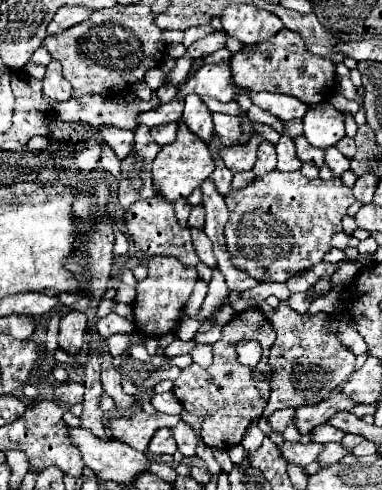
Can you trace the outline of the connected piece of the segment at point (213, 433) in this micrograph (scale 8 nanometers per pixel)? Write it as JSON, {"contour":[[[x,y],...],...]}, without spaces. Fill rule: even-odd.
{"contour":[[[259,282],[253,290],[245,290],[245,294],[241,294],[241,298],[255,300],[257,306],[251,306],[243,314],[237,314],[229,324],[223,326],[221,340],[213,344],[213,366],[209,370],[203,370],[197,364],[191,364],[189,368],[181,371],[181,378],[173,381],[173,393],[181,400],[185,410],[189,410],[191,414],[195,414],[203,420],[201,436],[207,446],[219,448],[219,450],[229,450],[231,446],[237,446],[241,442],[245,430],[249,428],[249,424],[261,416],[261,412],[269,400],[269,384],[255,382],[251,378],[251,368],[239,364],[237,344],[245,338],[257,340],[263,348],[263,356],[261,356],[259,364],[255,366],[255,370],[263,370],[267,356],[269,356],[269,348],[275,342],[275,334],[273,334],[273,328],[269,326],[267,318],[257,308],[267,296],[275,296],[280,301],[287,301],[290,295],[291,292],[285,282],[277,282],[277,284],[275,282]]]}

